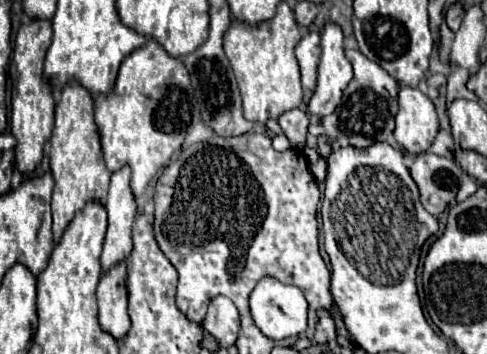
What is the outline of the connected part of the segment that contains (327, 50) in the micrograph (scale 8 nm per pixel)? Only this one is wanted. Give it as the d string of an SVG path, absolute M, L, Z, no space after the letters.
M329 21L321 31L321 63L317 89L309 101L309 111L313 115L329 115L341 103L343 91L353 79L353 69L343 53L343 29L341 25Z

